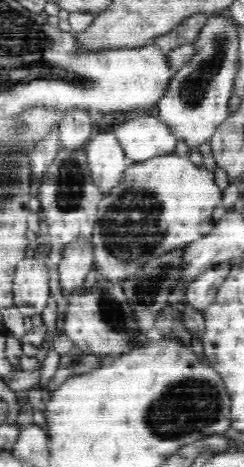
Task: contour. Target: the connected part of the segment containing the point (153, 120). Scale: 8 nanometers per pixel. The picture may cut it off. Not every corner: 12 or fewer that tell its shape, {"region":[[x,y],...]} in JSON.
{"region":[[153,115],[114,129],[130,163],[178,151]]}

